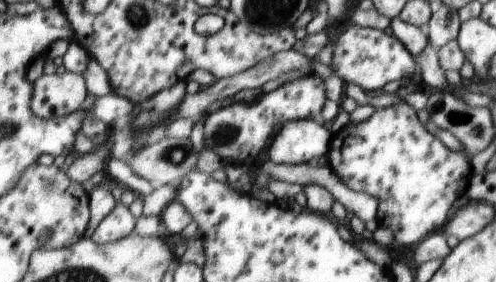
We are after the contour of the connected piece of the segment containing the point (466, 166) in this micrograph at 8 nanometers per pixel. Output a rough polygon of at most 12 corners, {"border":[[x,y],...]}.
{"border":[[407,103],[334,133],[329,166],[401,245],[471,186]]}

